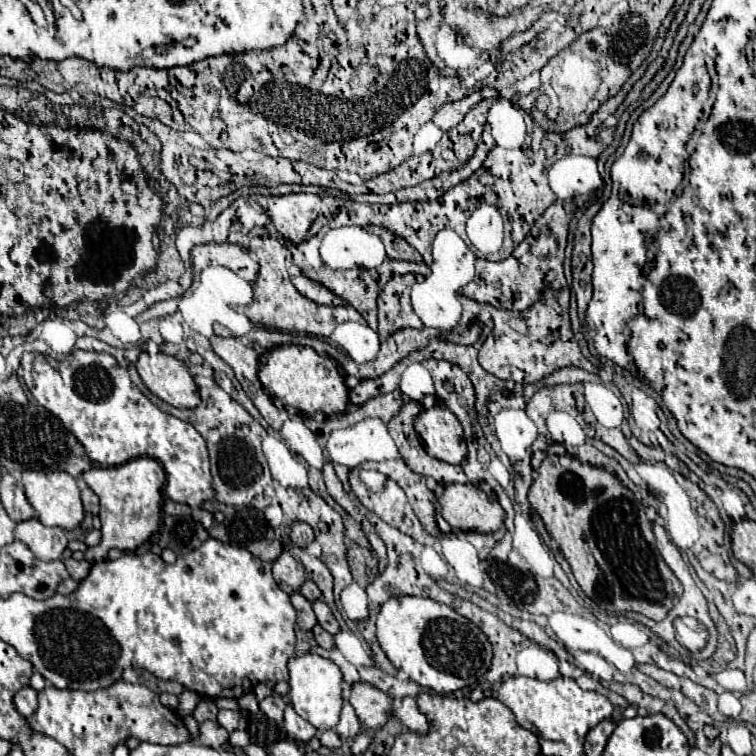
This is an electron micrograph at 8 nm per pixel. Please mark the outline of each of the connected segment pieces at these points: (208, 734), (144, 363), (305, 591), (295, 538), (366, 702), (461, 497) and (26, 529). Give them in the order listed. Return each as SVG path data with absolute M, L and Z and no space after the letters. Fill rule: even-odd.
M214 720L200 724L200 742L210 748L222 748L228 742L228 732Z
M142 352L136 362L136 370L144 386L160 400L176 408L196 408L200 404L198 386L194 384L188 368L174 356Z
M306 580L306 584L300 588L300 594L302 594L306 600L310 600L310 602L322 598L322 592L318 590L318 586L316 586L312 580Z
M294 522L292 532L290 532L290 540L292 540L292 544L304 548L306 544L310 544L314 540L314 530L306 522Z
M356 682L350 688L350 704L356 710L364 730L382 728L392 714L392 698L366 682Z
M450 484L444 488L444 494L438 498L442 518L452 526L452 530L476 530L476 532L494 532L504 524L504 510L496 498L486 496L480 488L472 484Z
M38 518L20 522L16 526L16 538L24 542L42 562L58 560L68 546L68 538L62 528L44 526Z

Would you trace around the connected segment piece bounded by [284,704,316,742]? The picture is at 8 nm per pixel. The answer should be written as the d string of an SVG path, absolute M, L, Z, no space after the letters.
M288 704L286 716L284 716L284 730L286 730L288 736L292 736L292 738L296 738L296 740L300 740L300 742L310 742L310 740L316 736L316 728L314 728L310 722L302 720L302 718L290 708L290 704Z

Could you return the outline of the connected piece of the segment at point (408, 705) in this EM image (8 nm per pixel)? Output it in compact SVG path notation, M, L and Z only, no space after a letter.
M404 698L402 700L402 706L396 708L396 716L402 720L404 726L408 726L410 730L416 730L416 732L426 732L428 724L426 724L426 718L422 716L422 712L418 710L416 706L416 698Z

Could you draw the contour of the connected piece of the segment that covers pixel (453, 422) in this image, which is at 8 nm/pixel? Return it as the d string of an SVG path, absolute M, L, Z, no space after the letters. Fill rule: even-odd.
M432 406L430 410L422 410L418 414L418 418L414 420L414 428L420 434L424 448L430 456L444 460L448 464L460 464L466 456L466 442L462 436L462 426L458 422L458 418L446 408L446 406Z

